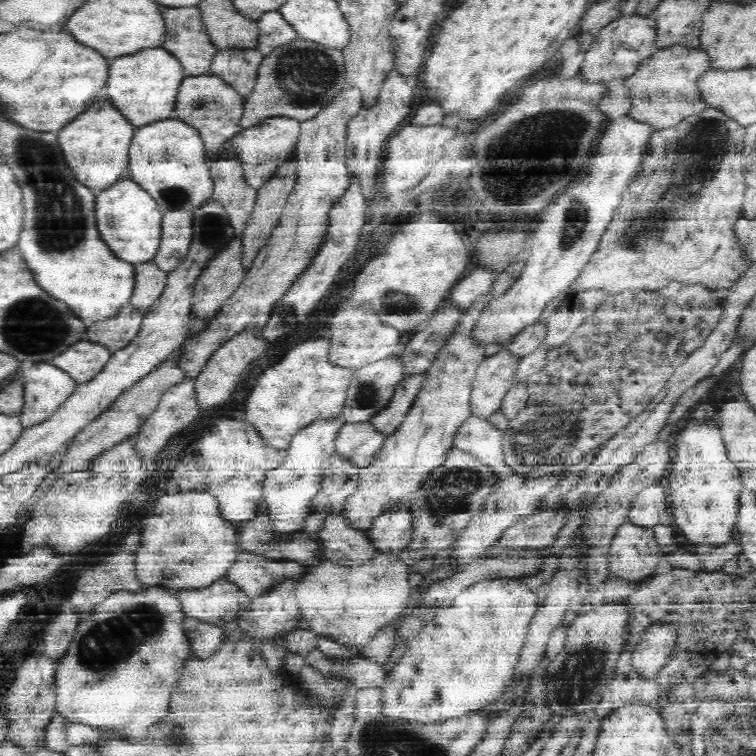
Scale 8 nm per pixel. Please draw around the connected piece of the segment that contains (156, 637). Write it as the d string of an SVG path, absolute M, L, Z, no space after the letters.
M152 586L144 592L116 592L108 596L86 620L80 620L67 656L56 666L56 713L72 722L89 724L109 732L118 732L114 728L120 728L118 734L126 738L148 738L146 730L170 714L168 698L192 656L192 641L184 627L184 620L188 617L183 609L179 593L174 594L160 586Z

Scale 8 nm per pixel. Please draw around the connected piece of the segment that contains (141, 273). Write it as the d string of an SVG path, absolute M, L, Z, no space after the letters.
M154 260L135 265L136 288L130 303L138 312L146 313L164 292L169 272L160 269Z

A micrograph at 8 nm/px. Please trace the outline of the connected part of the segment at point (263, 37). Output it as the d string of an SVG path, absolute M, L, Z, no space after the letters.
M268 11L257 21L260 27L260 44L257 51L264 56L283 44L290 44L300 38L300 33L284 18L280 11Z

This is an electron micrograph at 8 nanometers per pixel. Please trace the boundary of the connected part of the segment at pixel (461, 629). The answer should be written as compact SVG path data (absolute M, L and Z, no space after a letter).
M492 578L464 588L454 598L452 606L440 608L418 636L408 643L399 662L391 665L388 683L383 687L388 715L415 721L435 721L460 716L494 700L514 673L526 628L539 607L537 592L528 588L524 578Z

